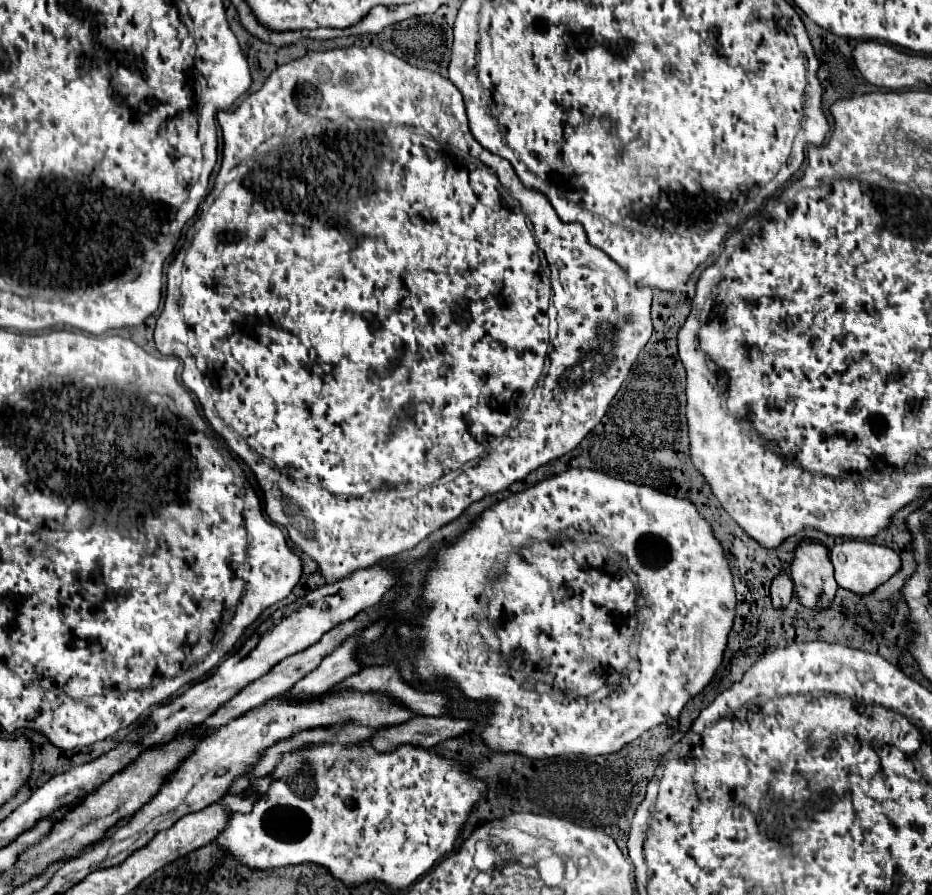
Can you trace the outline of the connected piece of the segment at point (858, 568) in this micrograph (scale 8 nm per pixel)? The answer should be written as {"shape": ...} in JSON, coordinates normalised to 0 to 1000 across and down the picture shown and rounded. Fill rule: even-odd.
{"shape":[[[908,603],[903,608],[897,608],[891,617],[891,626],[895,630],[899,655],[923,666],[936,664],[942,655],[946,655],[955,644],[959,644],[966,637],[966,621],[959,615],[925,603]]]}

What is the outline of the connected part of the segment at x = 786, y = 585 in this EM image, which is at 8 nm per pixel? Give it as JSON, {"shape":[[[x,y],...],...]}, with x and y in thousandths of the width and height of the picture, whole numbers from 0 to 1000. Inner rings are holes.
{"shape":[[[839,639],[837,644],[830,646],[828,650],[828,677],[833,682],[841,682],[845,677],[845,673],[850,670],[850,664],[852,664],[852,655],[850,655],[850,648],[843,639]]]}

